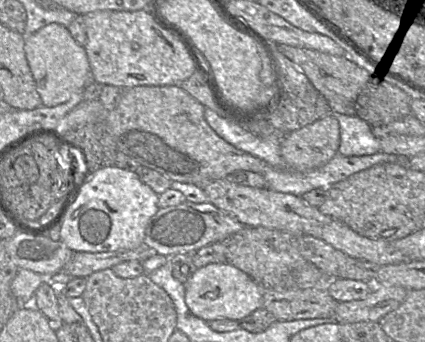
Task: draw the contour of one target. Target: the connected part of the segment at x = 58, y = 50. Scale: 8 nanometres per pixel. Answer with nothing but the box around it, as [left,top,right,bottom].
[25,23,94,106]

